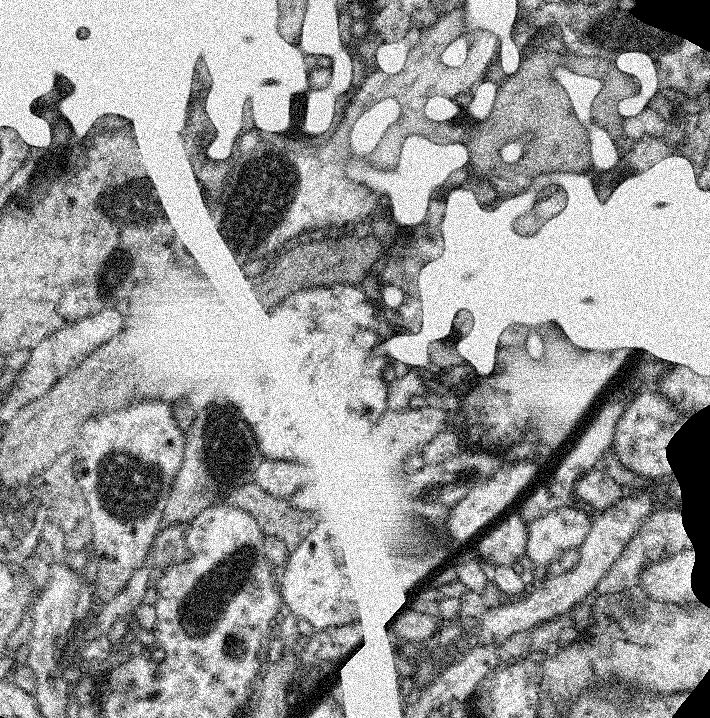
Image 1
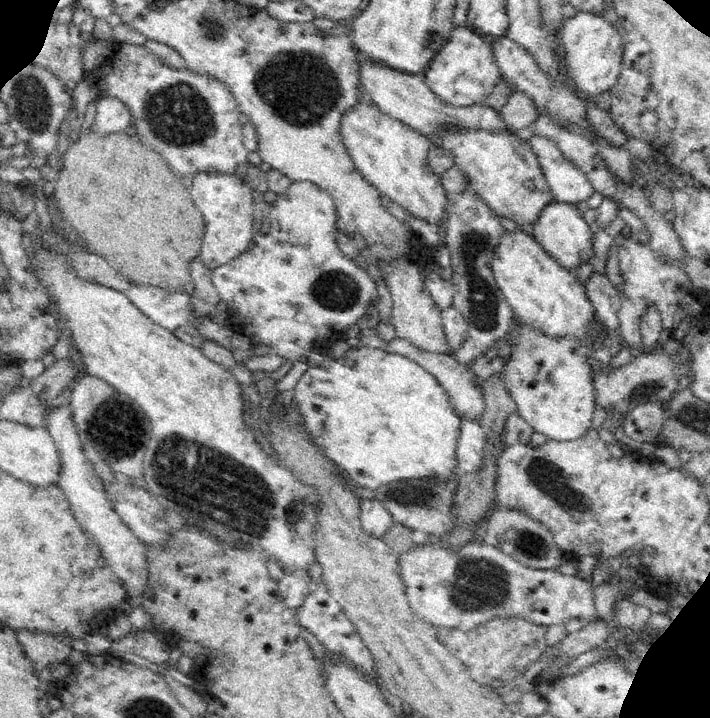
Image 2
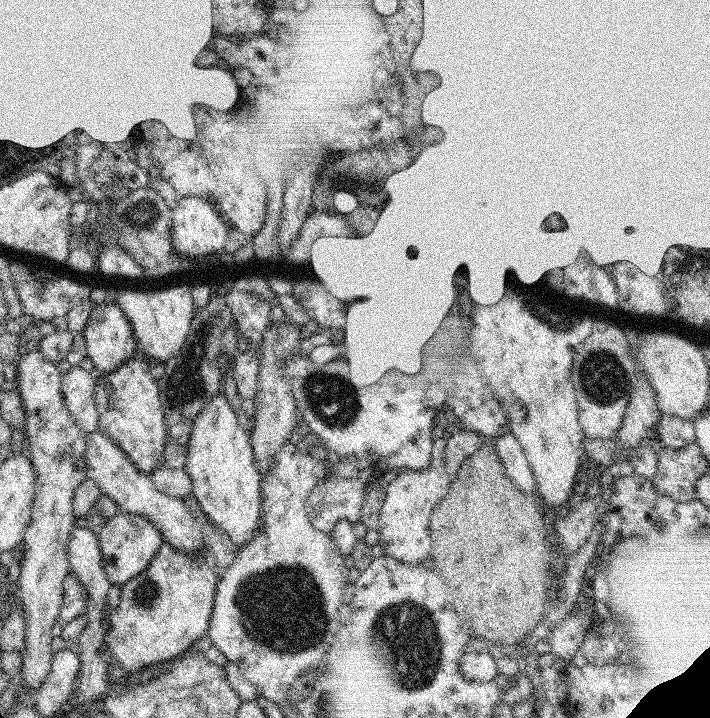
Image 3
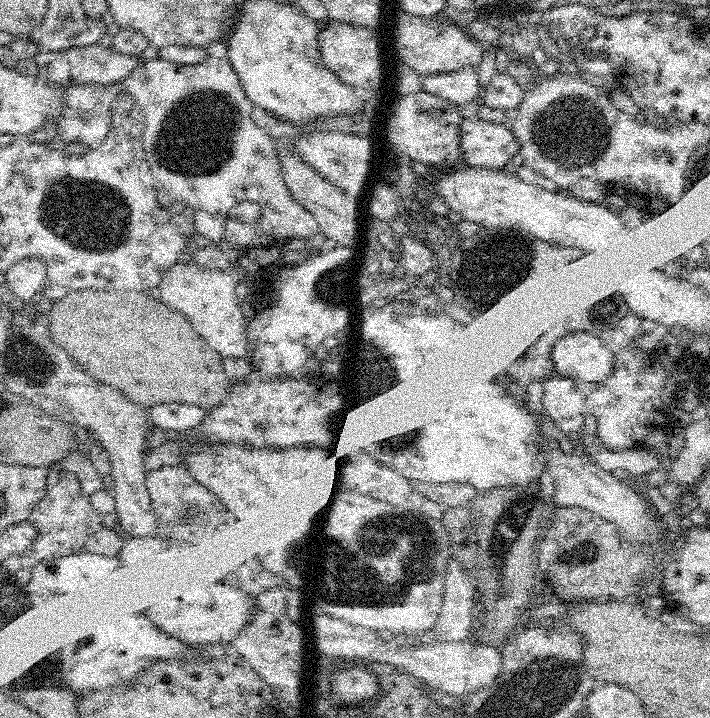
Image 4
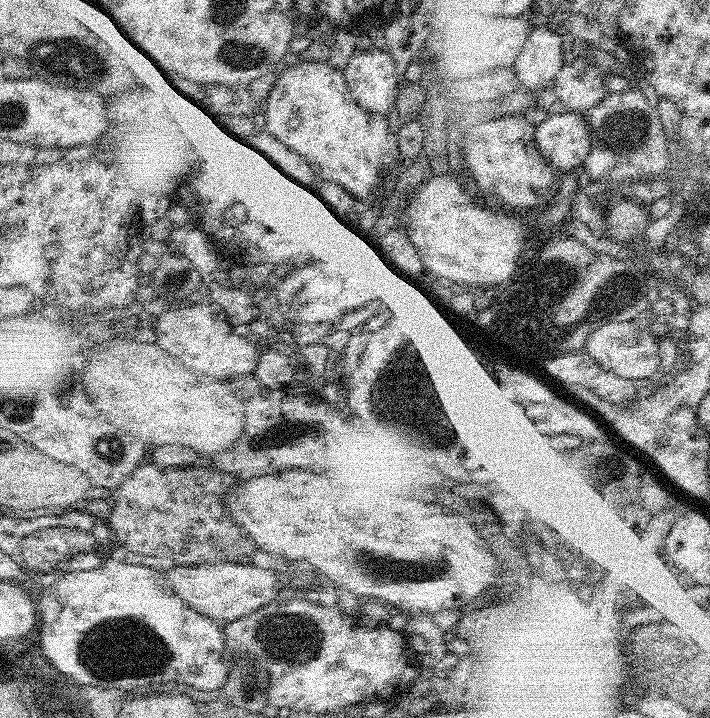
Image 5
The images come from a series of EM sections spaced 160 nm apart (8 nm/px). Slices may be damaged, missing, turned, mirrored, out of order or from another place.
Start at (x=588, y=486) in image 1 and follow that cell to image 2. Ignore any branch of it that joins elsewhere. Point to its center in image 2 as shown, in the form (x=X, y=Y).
(x=521, y=112)

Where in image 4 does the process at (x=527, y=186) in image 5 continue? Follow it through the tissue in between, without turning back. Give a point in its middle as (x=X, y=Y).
(x=427, y=129)

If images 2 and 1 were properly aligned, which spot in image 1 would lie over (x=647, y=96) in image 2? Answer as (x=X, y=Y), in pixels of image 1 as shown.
(x=629, y=636)

